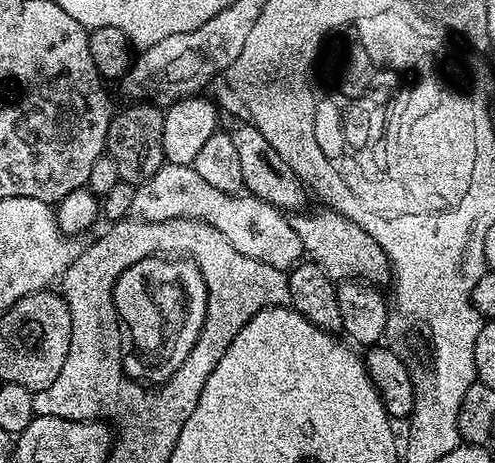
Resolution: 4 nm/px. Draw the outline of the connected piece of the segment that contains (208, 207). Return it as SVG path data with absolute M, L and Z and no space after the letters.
M167 162L161 168L157 168L157 172L149 176L149 180L135 187L131 214L140 222L168 222L178 218L195 218L198 222L217 228L217 232L221 232L221 236L225 236L225 240L229 240L229 244L233 244L233 248L237 248L241 256L261 260L261 264L269 264L269 268L277 268L284 272L291 271L305 258L301 236L293 232L291 219L284 211L254 196L238 196L221 192L221 188L213 188L213 184L208 184L202 176L197 176L194 166Z

